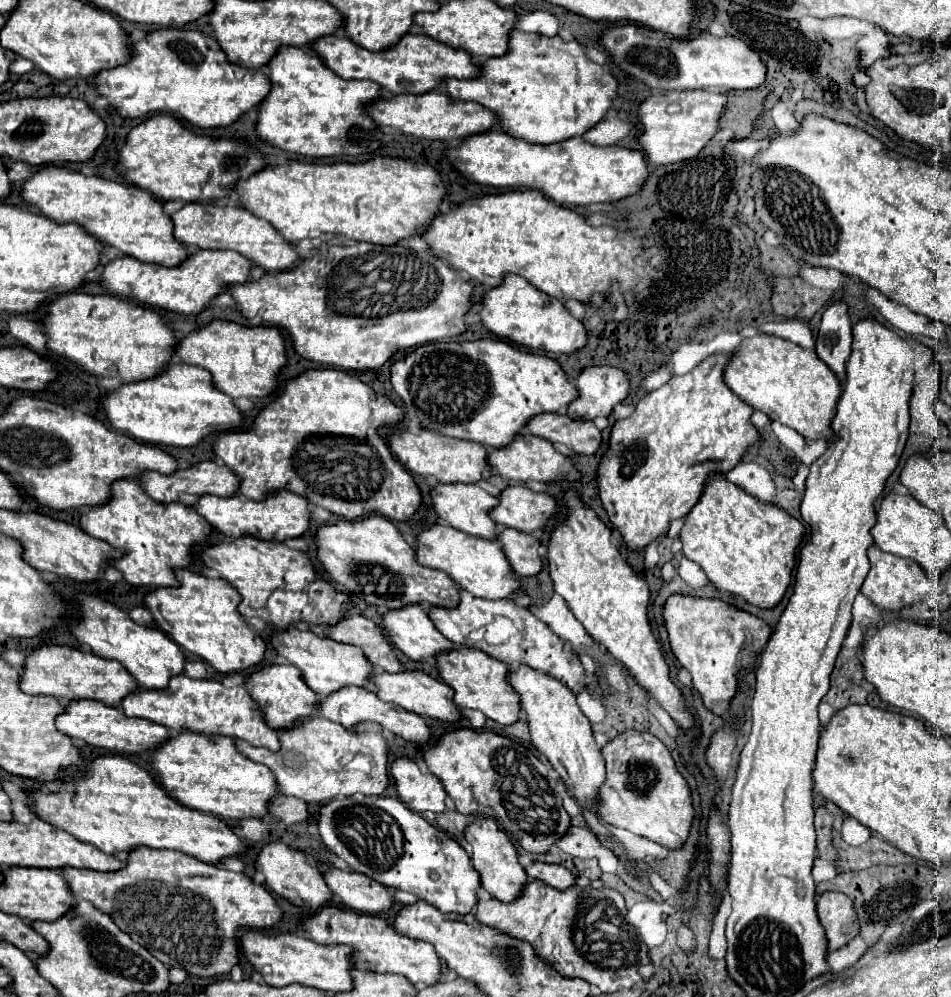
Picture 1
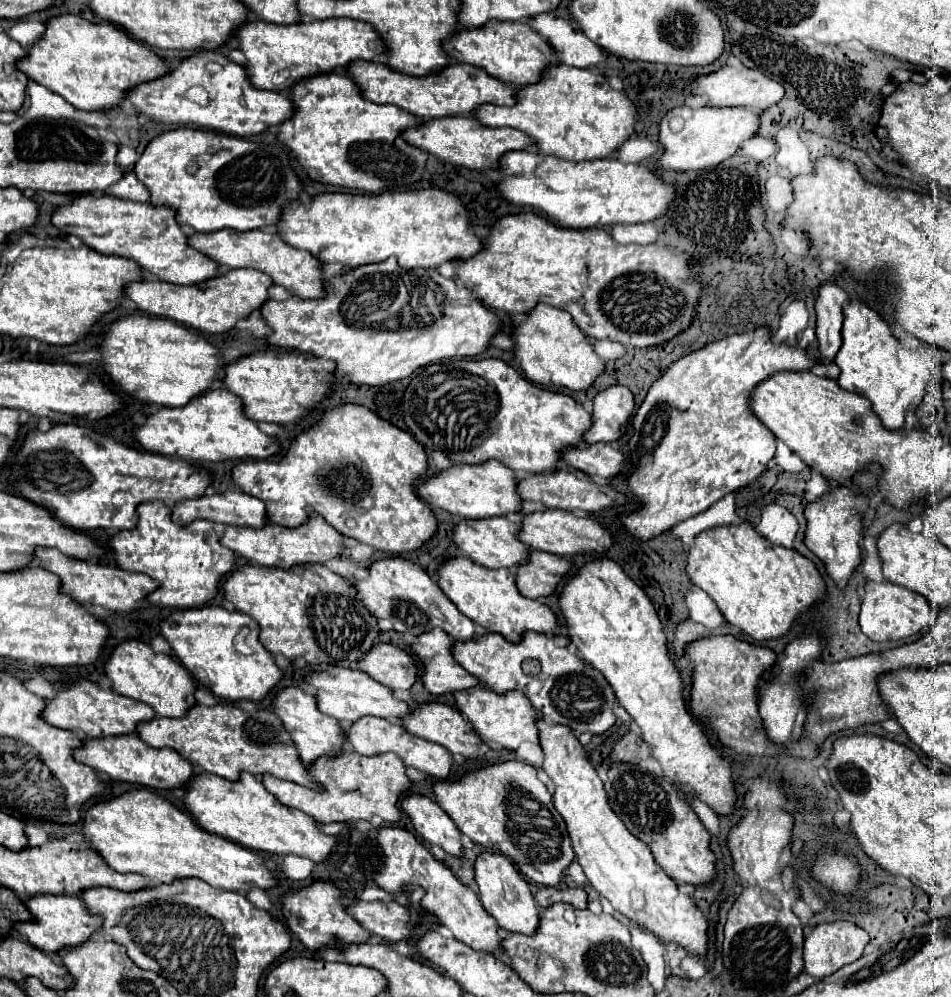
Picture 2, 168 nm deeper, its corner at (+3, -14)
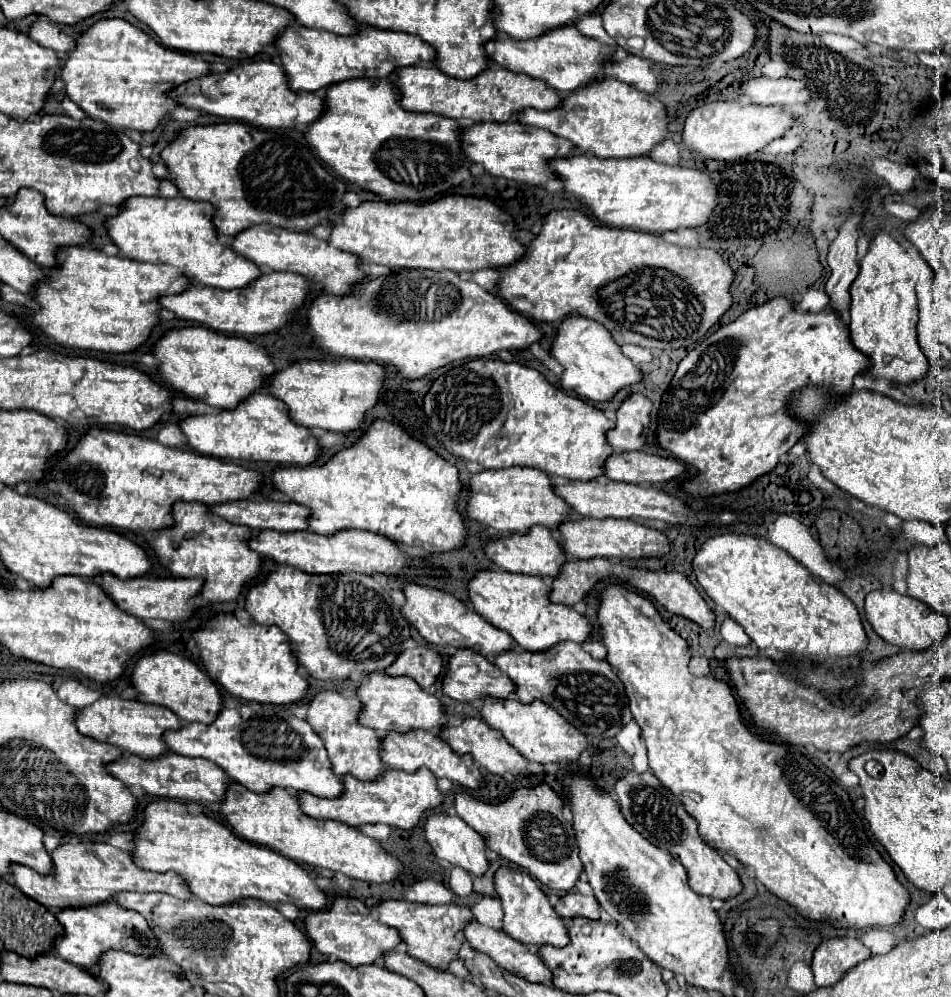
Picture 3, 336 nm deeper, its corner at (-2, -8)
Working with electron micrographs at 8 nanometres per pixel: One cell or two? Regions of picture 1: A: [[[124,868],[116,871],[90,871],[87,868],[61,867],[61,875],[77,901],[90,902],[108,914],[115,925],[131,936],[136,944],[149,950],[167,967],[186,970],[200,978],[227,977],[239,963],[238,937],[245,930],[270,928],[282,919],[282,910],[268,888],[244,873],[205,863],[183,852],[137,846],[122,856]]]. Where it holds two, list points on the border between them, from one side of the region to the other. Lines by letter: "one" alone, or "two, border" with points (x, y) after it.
A: one

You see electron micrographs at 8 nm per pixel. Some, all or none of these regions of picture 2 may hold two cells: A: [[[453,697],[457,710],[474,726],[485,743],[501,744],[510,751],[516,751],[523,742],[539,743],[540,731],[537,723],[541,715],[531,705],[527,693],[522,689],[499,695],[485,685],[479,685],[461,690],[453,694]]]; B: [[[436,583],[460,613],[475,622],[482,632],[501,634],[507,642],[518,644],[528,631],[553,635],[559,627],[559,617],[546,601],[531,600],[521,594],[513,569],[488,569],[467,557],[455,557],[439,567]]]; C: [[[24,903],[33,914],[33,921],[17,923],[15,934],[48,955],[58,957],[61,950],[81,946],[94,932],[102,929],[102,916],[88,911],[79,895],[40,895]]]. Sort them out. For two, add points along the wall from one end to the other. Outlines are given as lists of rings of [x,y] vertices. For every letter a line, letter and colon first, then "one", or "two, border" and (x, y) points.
A: one
B: one
C: one

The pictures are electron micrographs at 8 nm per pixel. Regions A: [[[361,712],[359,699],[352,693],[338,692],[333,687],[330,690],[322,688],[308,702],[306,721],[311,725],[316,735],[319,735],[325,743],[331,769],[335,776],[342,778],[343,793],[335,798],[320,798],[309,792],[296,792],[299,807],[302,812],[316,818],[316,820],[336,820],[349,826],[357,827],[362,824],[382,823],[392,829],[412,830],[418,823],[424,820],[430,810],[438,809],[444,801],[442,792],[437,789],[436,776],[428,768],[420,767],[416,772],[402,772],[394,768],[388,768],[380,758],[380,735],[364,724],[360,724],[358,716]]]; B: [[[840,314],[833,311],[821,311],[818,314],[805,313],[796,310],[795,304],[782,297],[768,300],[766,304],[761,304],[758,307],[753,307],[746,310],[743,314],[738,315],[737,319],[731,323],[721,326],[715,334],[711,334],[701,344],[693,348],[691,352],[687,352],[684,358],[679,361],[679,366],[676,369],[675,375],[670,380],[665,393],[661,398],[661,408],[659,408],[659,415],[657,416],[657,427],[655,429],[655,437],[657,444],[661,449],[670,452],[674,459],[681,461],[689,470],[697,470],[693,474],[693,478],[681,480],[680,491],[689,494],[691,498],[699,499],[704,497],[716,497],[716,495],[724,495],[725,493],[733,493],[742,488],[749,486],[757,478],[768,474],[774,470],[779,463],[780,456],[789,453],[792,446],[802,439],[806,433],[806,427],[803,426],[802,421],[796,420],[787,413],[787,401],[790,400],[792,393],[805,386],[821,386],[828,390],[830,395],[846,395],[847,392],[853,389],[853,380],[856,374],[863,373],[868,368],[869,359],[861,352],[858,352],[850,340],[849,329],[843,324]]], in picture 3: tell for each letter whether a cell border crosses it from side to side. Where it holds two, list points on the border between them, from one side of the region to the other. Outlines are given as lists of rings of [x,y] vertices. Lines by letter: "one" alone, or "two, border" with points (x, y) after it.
A: two, border (386, 766), (375, 778), (370, 780), (360, 779), (349, 773), (345, 773), (341, 777)
B: one

